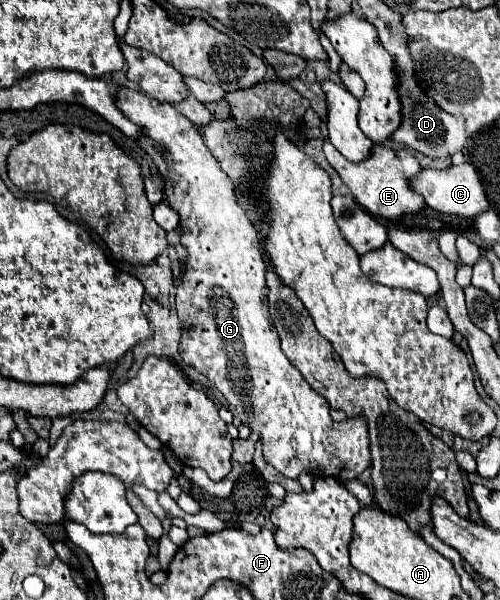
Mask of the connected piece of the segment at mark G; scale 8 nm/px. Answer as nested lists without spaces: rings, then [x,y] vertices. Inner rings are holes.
[[[120,86],[116,104],[122,108],[126,118],[144,128],[146,138],[138,144],[158,166],[166,180],[168,204],[180,214],[180,238],[188,250],[188,264],[182,284],[176,288],[176,310],[180,322],[190,326],[190,332],[180,342],[182,362],[204,374],[208,382],[224,394],[230,404],[230,412],[240,418],[244,426],[260,434],[264,460],[286,478],[298,478],[302,472],[326,474],[342,482],[358,478],[370,466],[368,422],[362,416],[348,418],[346,422],[334,422],[330,418],[330,404],[326,398],[312,390],[312,386],[284,356],[266,306],[266,266],[260,256],[258,234],[234,196],[232,180],[226,172],[222,172],[218,160],[206,148],[196,126],[172,104],[158,102],[124,86]]]

